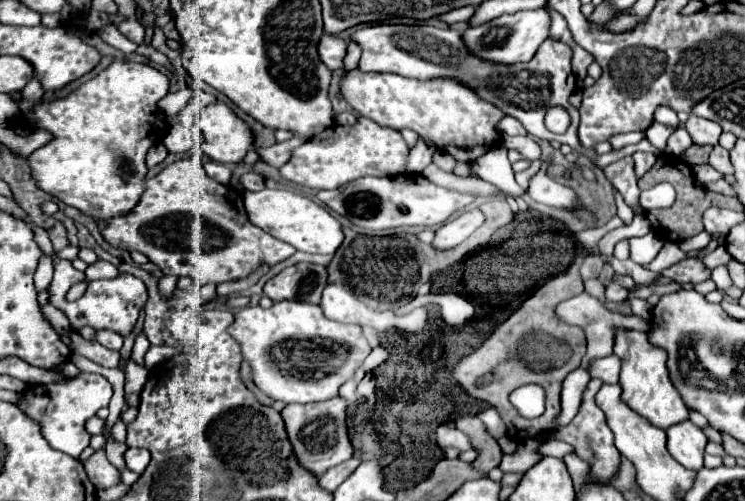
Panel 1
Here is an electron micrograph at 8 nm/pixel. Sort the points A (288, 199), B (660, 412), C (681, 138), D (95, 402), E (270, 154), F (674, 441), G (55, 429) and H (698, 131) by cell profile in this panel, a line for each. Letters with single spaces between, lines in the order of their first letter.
A
B
C
D G
E
F
H

